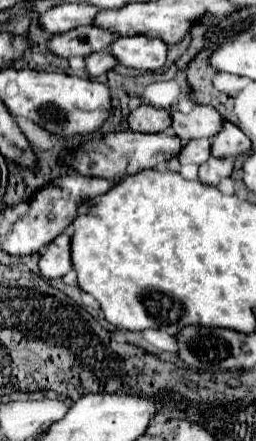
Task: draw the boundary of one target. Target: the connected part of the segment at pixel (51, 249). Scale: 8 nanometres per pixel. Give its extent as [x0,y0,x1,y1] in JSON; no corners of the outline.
[39,234,73,278]

